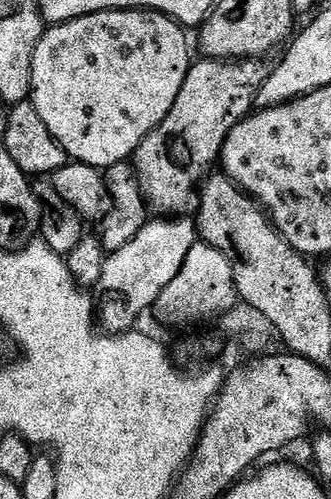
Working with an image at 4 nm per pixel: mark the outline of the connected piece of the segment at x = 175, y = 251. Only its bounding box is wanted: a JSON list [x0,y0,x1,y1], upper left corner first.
[96,217,199,335]

